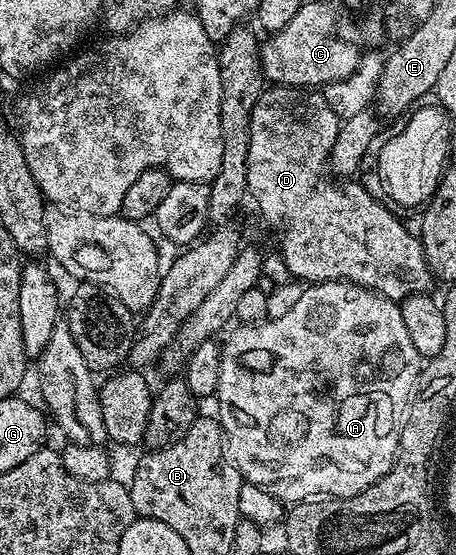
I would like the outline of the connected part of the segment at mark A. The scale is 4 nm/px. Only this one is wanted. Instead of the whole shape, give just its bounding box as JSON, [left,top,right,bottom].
[214,280,416,506]

